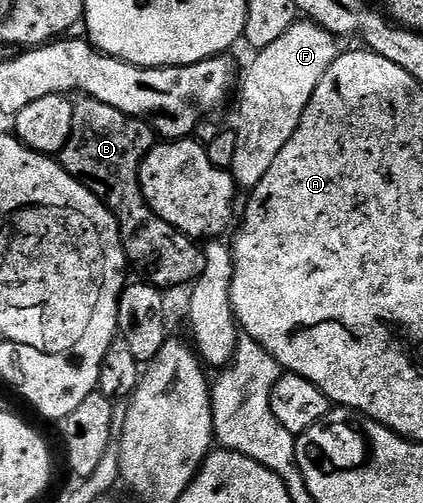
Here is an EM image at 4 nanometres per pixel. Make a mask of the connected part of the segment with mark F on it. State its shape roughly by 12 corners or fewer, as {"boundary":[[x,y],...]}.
{"boundary":[[309,18],[255,55],[240,82],[239,189],[296,134],[340,55]]}

